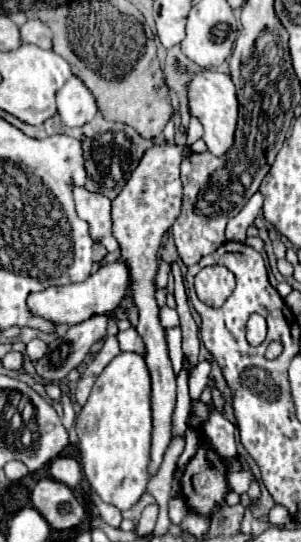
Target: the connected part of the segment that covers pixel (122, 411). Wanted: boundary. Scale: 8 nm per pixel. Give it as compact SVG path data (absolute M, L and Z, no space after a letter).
M120 352L104 370L102 374L98 376L92 392L90 392L90 398L88 402L82 406L82 412L78 414L76 418L76 434L78 434L78 442L80 442L80 464L82 464L82 470L84 470L84 476L88 478L90 482L90 488L98 494L98 498L106 504L112 504L116 506L118 510L128 510L132 508L140 498L142 494L146 492L146 484L150 480L150 476L146 476L146 468L150 464L150 436L152 436L152 416L150 416L150 374L148 374L148 368L146 368L146 362L140 354L136 352Z

